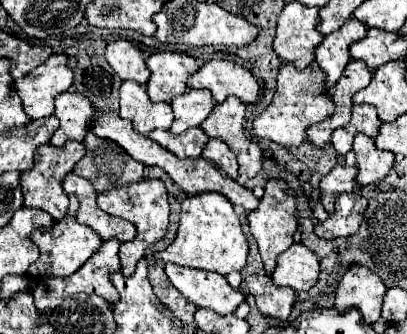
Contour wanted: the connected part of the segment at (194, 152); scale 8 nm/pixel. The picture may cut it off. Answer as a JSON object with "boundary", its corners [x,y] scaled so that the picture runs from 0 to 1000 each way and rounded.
{"boundary":[[[467,383],[442,407],[413,389],[373,389],[364,413],[373,413],[378,425],[388,425],[398,443],[408,443],[437,473],[486,473],[501,437],[511,431],[511,407],[496,395],[496,383]]]}

